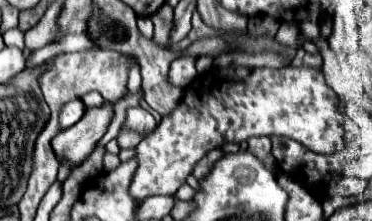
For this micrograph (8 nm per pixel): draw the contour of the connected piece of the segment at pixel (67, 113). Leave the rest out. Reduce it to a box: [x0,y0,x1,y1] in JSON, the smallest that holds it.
[59,100,85,128]

